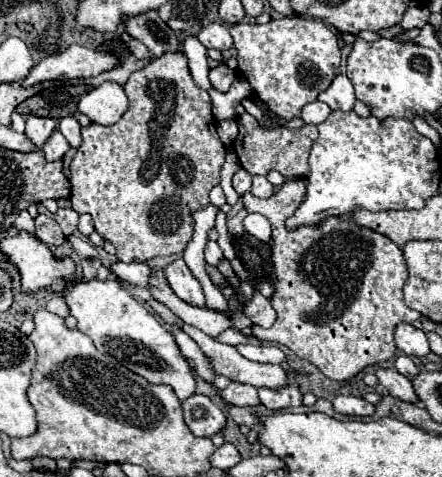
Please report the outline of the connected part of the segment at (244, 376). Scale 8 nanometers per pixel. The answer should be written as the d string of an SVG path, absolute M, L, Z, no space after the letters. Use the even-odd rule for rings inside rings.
M185 324L183 330L189 336L193 336L195 342L201 346L201 350L211 358L217 374L223 374L229 380L235 380L241 384L251 384L255 388L277 390L279 386L287 386L287 372L281 366L247 360L235 350L235 346L221 344L211 336L203 334L201 330L195 330L193 326Z

